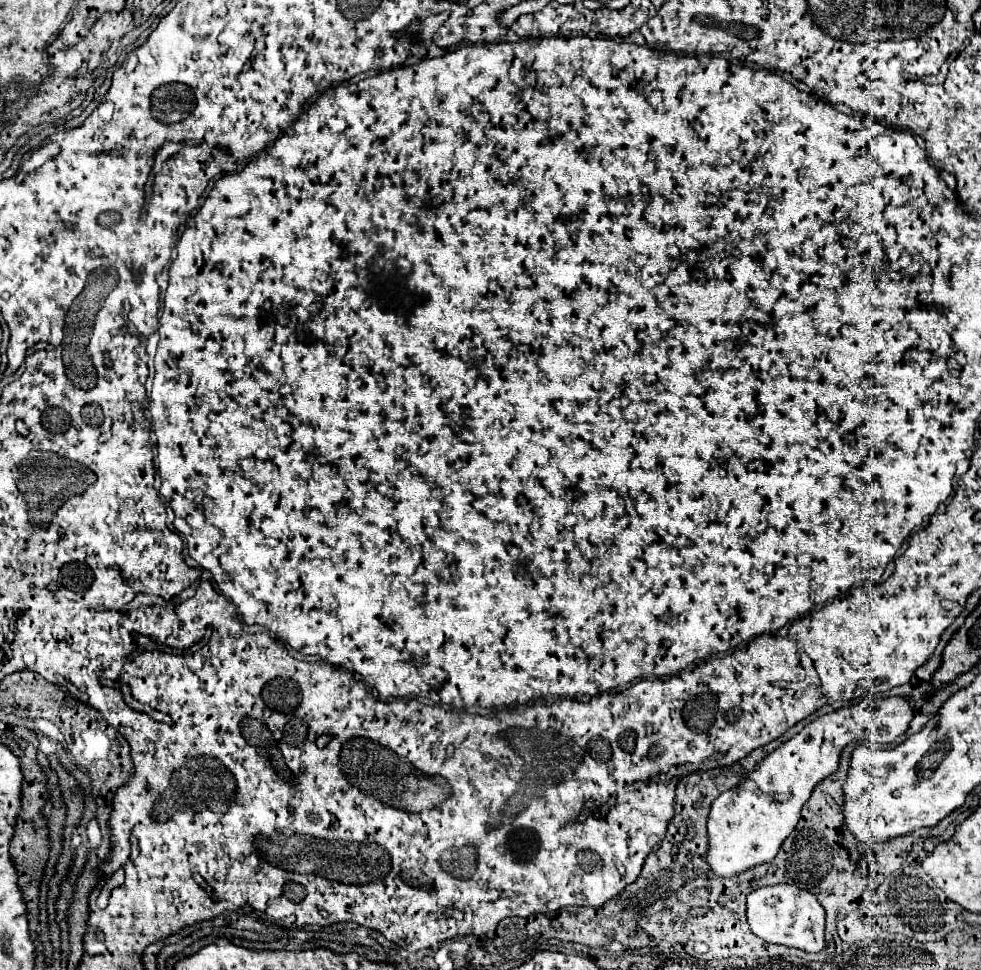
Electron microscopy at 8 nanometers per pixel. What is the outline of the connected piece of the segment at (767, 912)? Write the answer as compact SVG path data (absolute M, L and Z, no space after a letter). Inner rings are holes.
M765 886L747 896L747 920L751 932L765 942L819 952L825 946L825 910L817 898L797 886ZM795 932L795 934L793 934Z

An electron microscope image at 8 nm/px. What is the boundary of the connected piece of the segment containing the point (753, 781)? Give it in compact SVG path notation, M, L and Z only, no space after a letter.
M879 698L835 710L807 724L799 734L767 754L741 784L723 792L711 804L707 818L711 846L707 862L711 870L719 876L733 876L751 866L771 862L781 844L795 830L801 808L809 800L813 788L837 770L841 750L849 742L861 740L891 744L907 732L911 720L913 708L907 698Z

